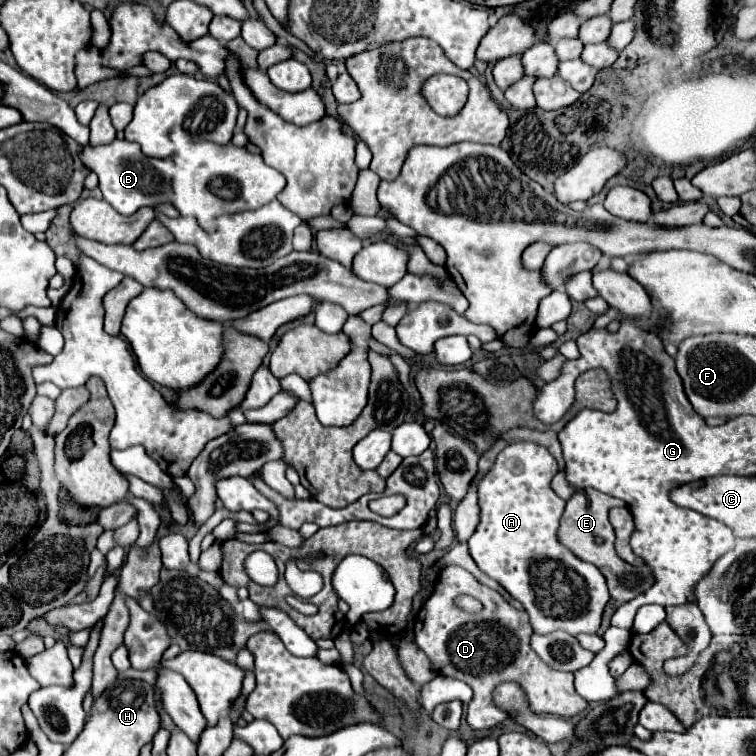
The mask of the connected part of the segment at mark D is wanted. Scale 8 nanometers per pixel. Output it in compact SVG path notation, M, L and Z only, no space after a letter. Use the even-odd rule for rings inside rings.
M445 567L437 581L435 591L423 603L417 613L415 641L427 653L433 663L433 671L445 677L461 679L473 689L473 699L467 709L467 723L471 729L491 729L505 721L509 715L493 705L491 693L503 681L517 681L527 693L529 705L539 715L561 715L573 717L587 707L587 701L575 691L573 673L551 669L539 659L531 649L529 639L533 629L529 625L527 613L511 607L497 591L481 585L463 567ZM467 593L483 603L483 611L467 613L455 607L455 597Z

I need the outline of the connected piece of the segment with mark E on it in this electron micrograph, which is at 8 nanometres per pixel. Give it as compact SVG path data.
M587 488L576 492L565 507L565 513L561 517L561 527L559 527L559 539L569 547L579 559L593 563L597 569L601 569L603 577L607 579L607 587L611 593L611 599L615 601L631 601L639 595L639 571L637 567L625 563L617 553L615 553L615 537L613 537L613 527L607 519L607 511L611 507L623 505L621 499L609 497L595 489Z

